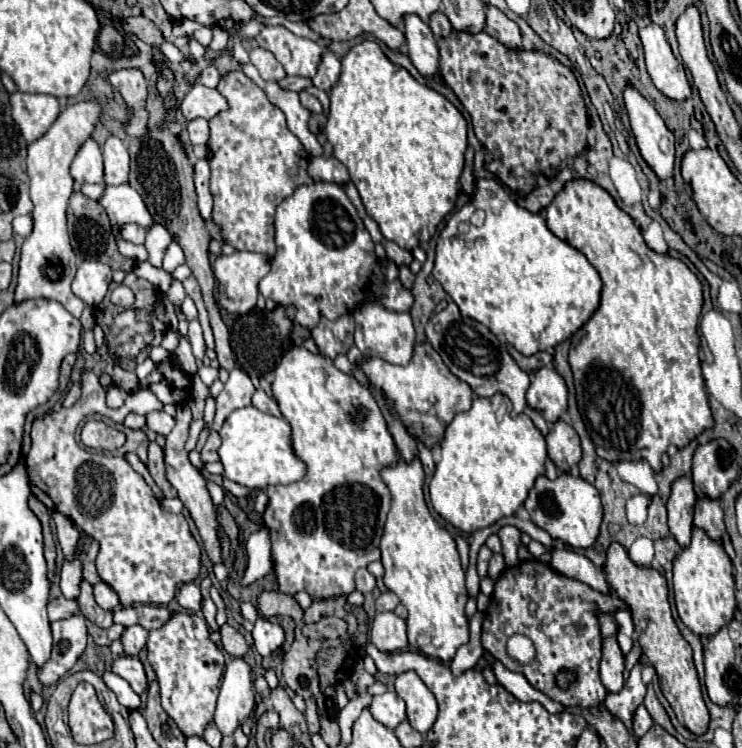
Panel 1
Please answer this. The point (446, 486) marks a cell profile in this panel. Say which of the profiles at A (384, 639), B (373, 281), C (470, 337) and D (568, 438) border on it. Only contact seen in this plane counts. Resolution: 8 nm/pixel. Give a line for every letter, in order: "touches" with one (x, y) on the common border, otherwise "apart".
A: apart
B: apart
C: touches (507, 397)
D: touches (546, 446)

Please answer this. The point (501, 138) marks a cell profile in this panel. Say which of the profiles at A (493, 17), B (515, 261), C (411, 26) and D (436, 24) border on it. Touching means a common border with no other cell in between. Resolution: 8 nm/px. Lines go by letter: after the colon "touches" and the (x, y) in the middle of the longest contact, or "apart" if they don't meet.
A: touches (501, 42)
B: touches (503, 184)
C: touches (438, 55)
D: touches (445, 35)

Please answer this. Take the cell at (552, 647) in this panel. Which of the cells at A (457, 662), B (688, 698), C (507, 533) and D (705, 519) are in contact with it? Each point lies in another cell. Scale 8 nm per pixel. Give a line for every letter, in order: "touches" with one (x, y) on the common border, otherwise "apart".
A: touches (480, 633)
B: touches (621, 599)
C: touches (512, 565)
D: apart

